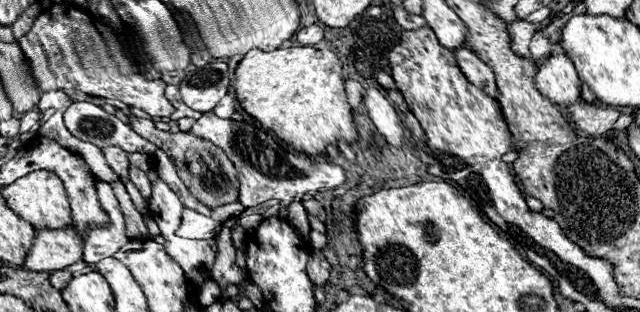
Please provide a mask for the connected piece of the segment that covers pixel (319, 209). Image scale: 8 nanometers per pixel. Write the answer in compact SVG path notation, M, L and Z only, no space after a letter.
M308 199L308 201L304 201L304 209L306 209L306 213L310 213L310 215L318 217L320 221L324 221L324 219L326 219L324 207L322 207L322 205L320 205L316 199Z

